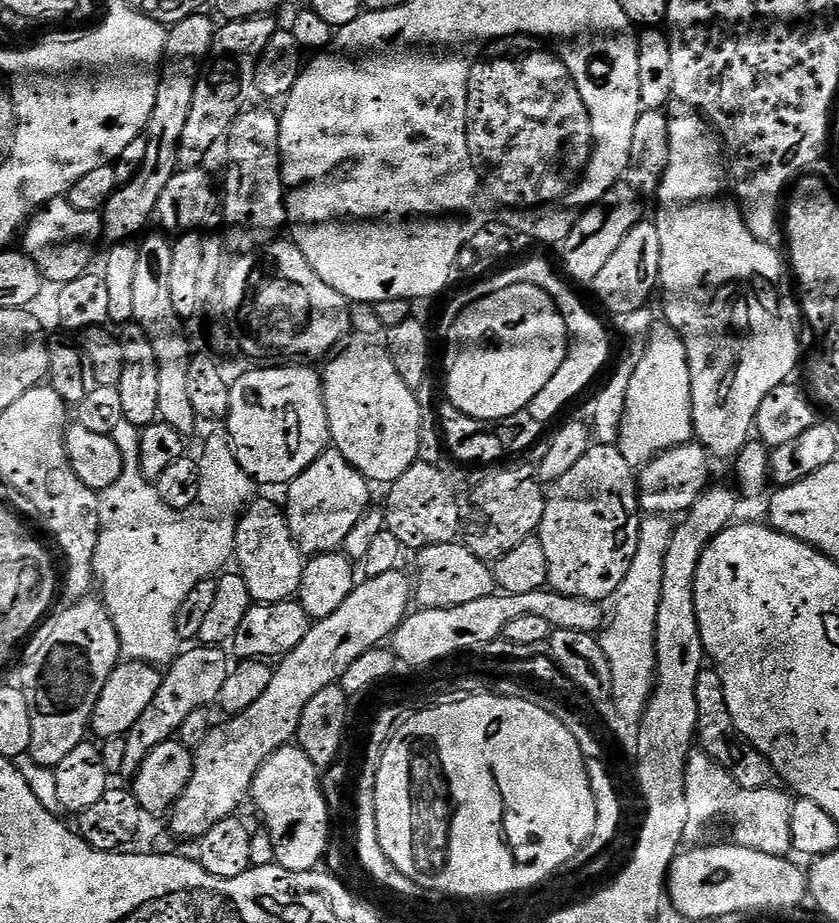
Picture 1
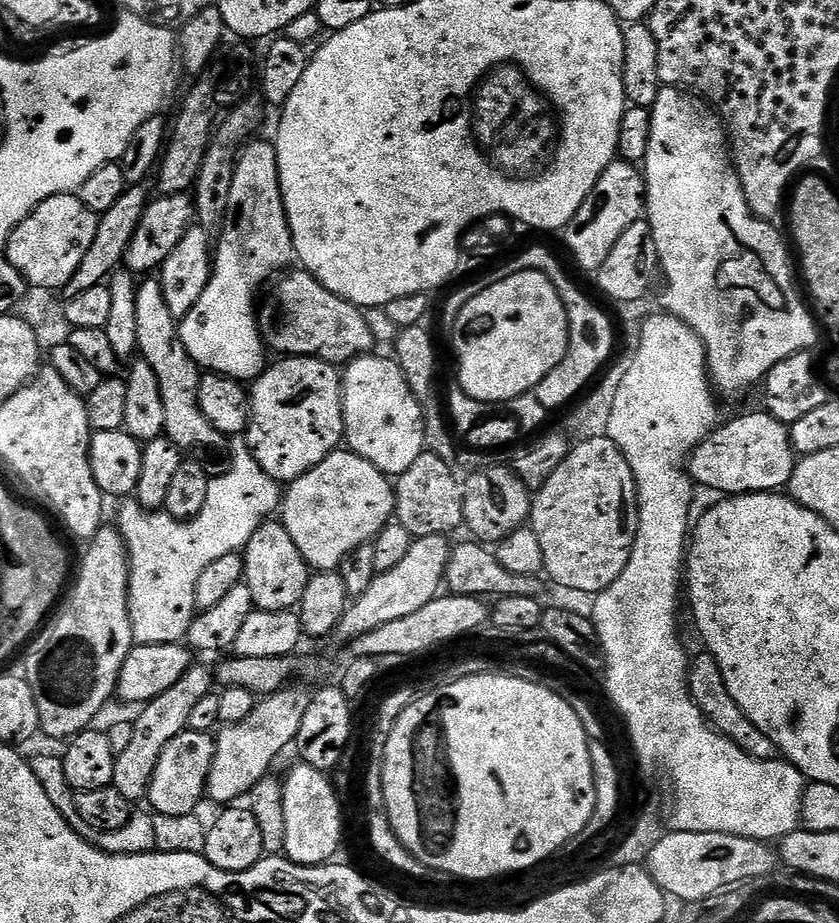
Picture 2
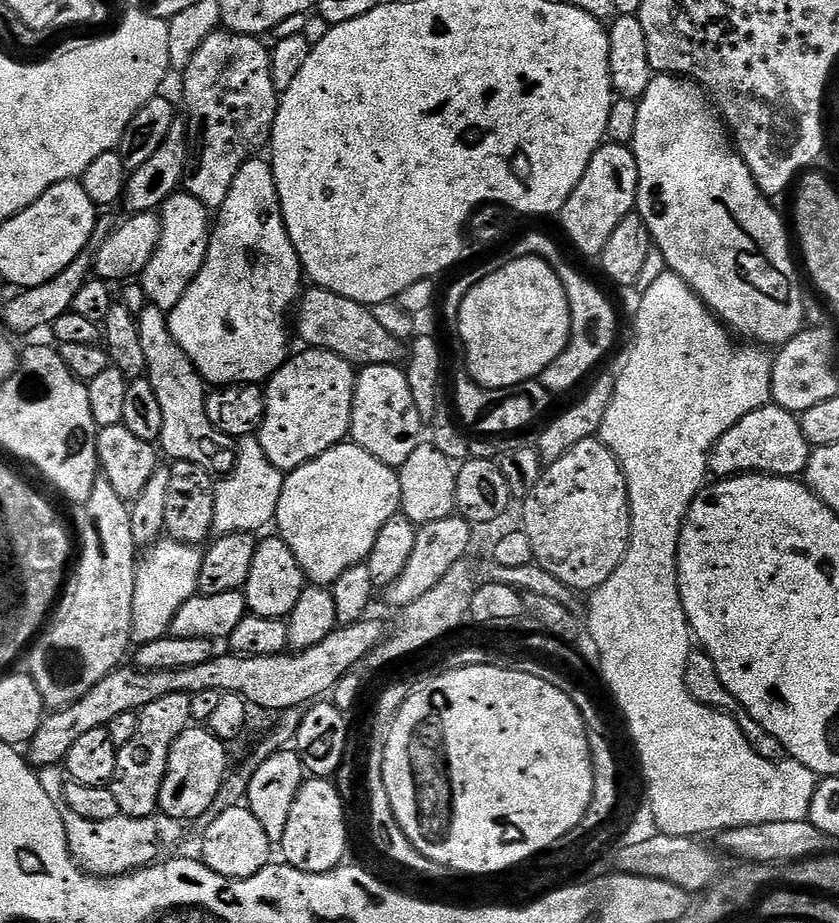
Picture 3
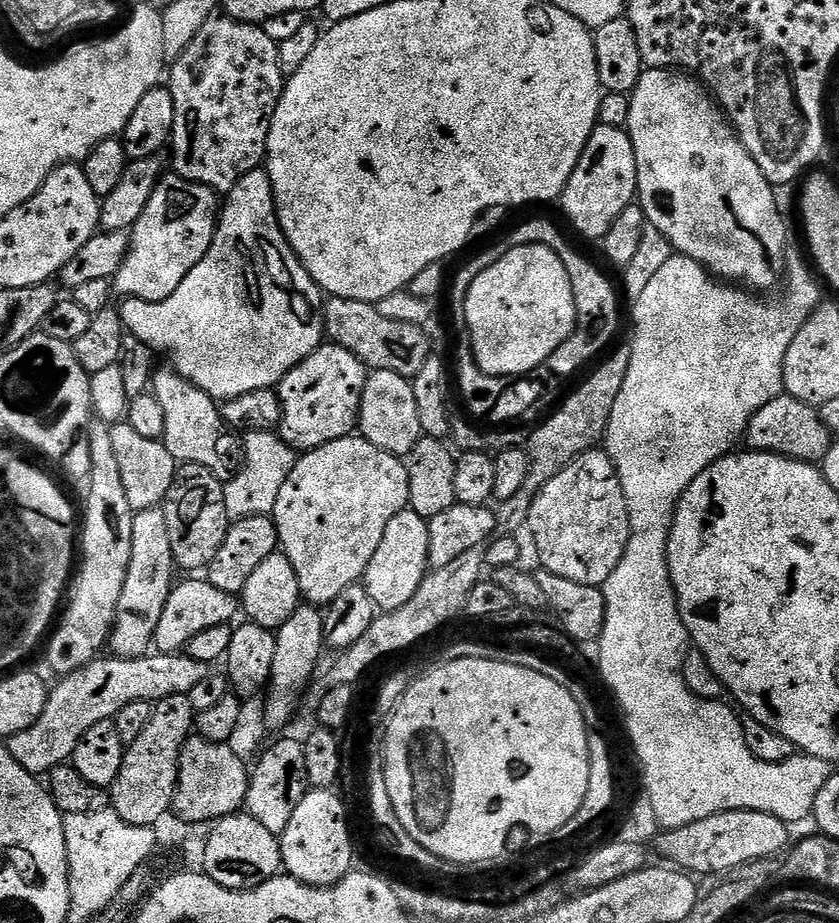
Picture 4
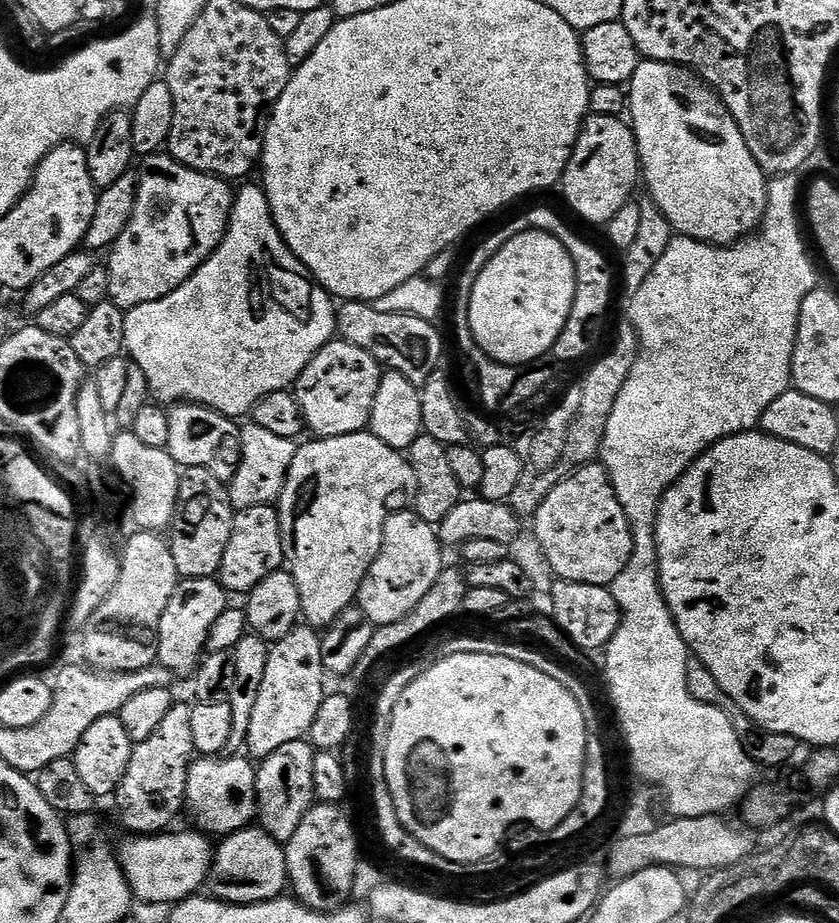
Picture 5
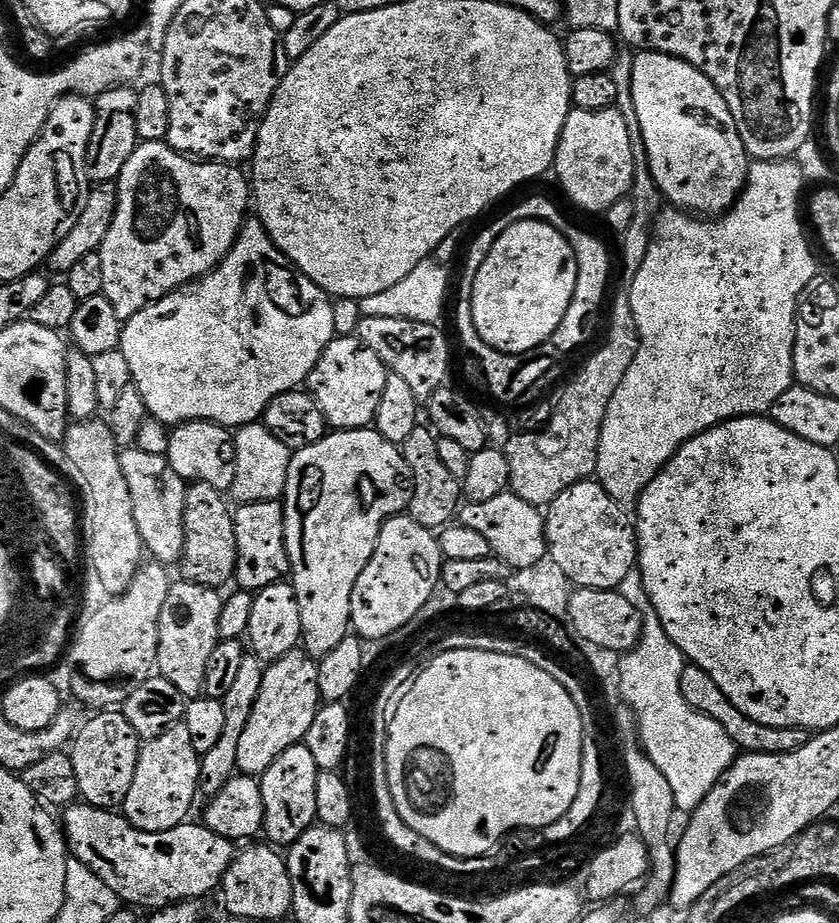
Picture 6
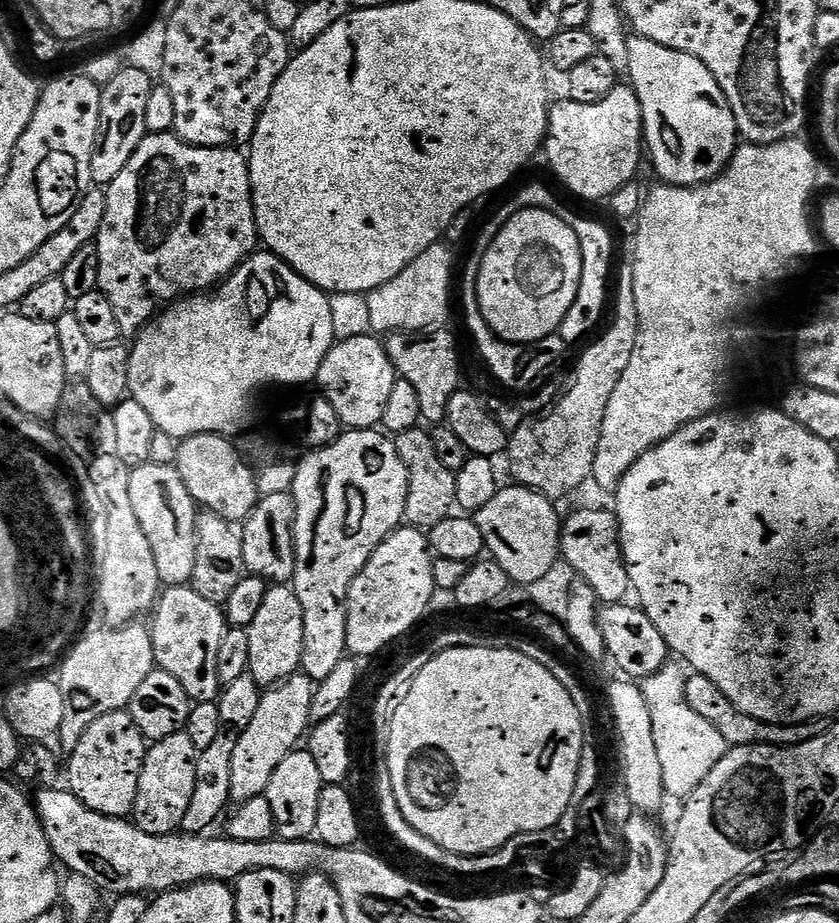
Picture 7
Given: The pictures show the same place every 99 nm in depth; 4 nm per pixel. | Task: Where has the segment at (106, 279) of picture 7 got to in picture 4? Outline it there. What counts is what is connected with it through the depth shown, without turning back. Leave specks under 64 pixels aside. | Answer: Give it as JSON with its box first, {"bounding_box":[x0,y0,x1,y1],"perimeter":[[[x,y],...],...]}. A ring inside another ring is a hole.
{"bounding_box":[111,175,217,304],"perimeter":[[[165,175],[154,194],[150,194],[142,218],[138,218],[130,230],[128,253],[118,274],[111,279],[115,295],[151,304],[170,298],[170,294],[182,286],[182,278],[186,278],[186,274],[202,262],[206,250],[210,250],[217,219],[217,193],[181,176]]]}

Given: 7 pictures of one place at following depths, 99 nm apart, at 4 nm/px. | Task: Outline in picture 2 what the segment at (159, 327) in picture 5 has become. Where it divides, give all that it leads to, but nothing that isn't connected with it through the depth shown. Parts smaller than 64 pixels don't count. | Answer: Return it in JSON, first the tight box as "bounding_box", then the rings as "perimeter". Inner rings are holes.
{"bounding_box":[178,139,294,382],"perimeter":[[[253,139],[236,161],[234,182],[230,182],[230,202],[226,210],[224,229],[214,244],[212,277],[208,280],[206,290],[202,290],[202,298],[194,302],[190,314],[186,314],[178,324],[180,340],[195,364],[209,373],[229,376],[231,380],[241,382],[255,380],[257,376],[263,374],[266,367],[264,361],[266,345],[264,337],[260,334],[256,295],[272,275],[275,277],[283,273],[289,267],[287,264],[293,263],[294,260],[292,231],[288,225],[288,215],[284,209],[284,199],[280,189],[276,145],[269,141],[267,144],[260,139]]]}

